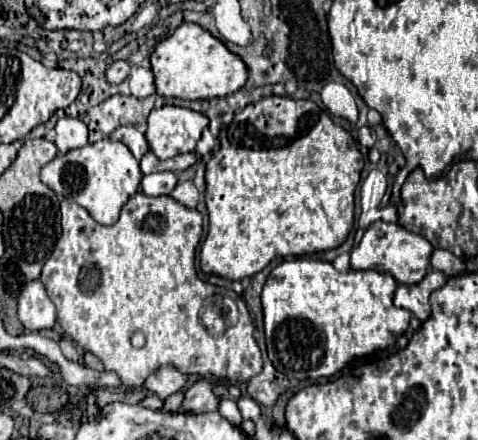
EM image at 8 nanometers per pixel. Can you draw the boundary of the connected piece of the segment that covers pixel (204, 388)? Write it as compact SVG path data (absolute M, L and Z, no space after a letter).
M204 379L196 381L192 387L188 387L184 395L184 411L190 413L208 413L216 411L218 397L212 393L212 385Z

